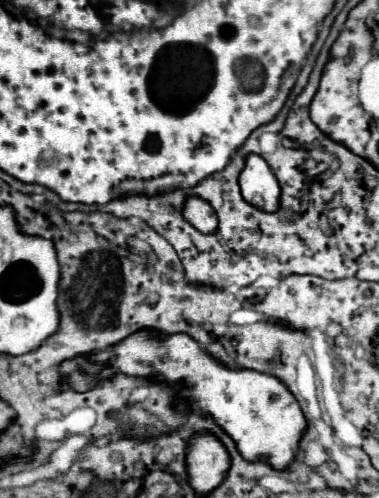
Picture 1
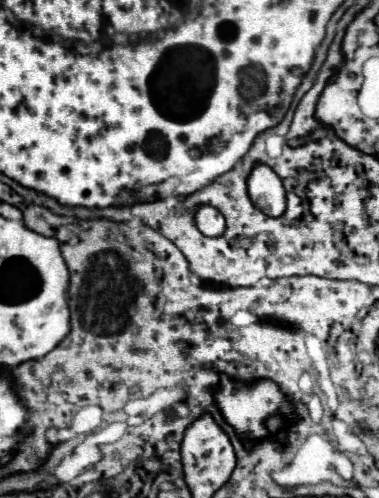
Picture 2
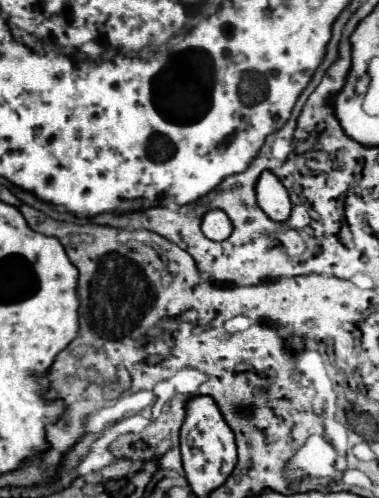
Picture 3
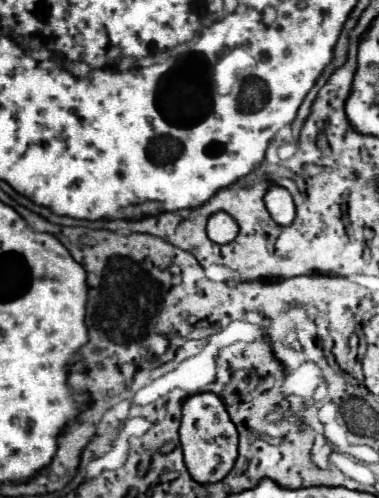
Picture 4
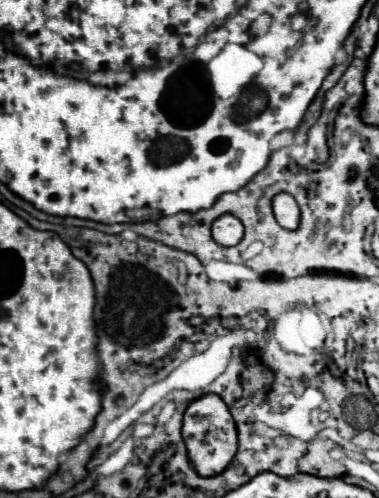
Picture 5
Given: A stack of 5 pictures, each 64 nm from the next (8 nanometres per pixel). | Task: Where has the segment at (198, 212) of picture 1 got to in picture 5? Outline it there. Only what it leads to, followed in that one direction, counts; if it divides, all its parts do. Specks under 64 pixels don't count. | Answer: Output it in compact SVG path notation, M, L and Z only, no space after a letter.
M224 214L212 224L212 238L222 246L236 246L242 240L242 236L244 236L244 226L232 214Z

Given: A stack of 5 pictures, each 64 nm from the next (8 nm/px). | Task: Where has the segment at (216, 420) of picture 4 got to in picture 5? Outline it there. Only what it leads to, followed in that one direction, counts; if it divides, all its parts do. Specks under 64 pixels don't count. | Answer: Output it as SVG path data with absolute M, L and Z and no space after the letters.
M206 394L206 396L190 402L190 406L186 408L186 414L184 414L182 436L184 436L186 448L188 448L190 462L202 476L220 474L224 468L230 465L230 460L238 447L237 430L234 420L232 420L232 414L230 414L228 406L222 402L222 398L216 394Z

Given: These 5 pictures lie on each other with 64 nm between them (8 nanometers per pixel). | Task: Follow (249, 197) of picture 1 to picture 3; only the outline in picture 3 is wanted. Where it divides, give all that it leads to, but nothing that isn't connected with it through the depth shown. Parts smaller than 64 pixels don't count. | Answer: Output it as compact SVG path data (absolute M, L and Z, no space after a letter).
M262 172L258 186L256 186L256 192L258 192L260 208L274 222L288 220L288 216L292 212L292 202L290 202L288 190L282 186L282 182L272 172Z

